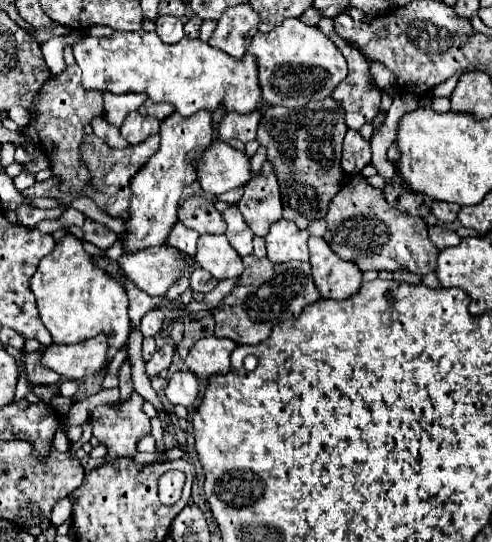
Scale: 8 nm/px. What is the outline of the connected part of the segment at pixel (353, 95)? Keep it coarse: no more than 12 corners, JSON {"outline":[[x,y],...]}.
{"outline":[[333,20],[319,28],[343,52],[349,76],[333,98],[353,130],[371,122],[381,90],[371,86],[369,64],[359,50],[335,34]]}

